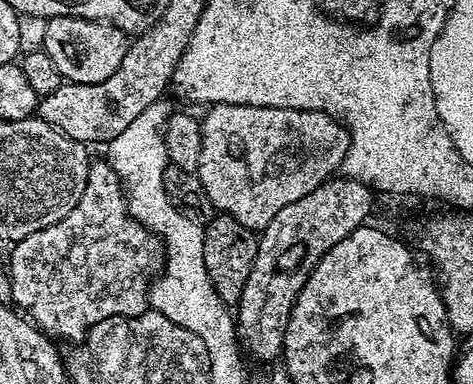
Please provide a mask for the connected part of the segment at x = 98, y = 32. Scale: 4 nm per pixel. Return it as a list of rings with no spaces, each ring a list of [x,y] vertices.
[[[75,16],[49,17],[42,43],[48,58],[56,62],[56,70],[60,70],[63,81],[71,84],[95,84],[104,82],[104,78],[112,78],[112,74],[116,74],[116,66],[124,62],[127,47],[127,33],[121,32],[116,25]]]

